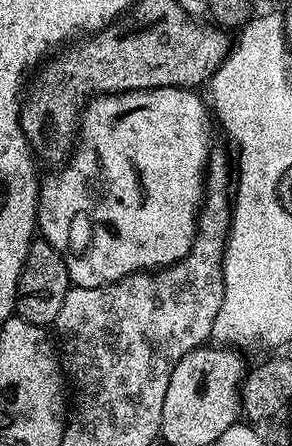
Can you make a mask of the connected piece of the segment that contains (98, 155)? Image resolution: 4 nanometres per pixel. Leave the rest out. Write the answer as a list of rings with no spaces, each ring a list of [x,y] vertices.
[[[147,88],[137,92],[100,94],[89,99],[88,103],[84,105],[78,121],[78,139],[75,141],[74,151],[67,163],[57,171],[61,171],[57,176],[45,175],[41,179],[40,201],[36,211],[39,235],[48,240],[50,246],[54,246],[54,250],[62,253],[68,267],[68,277],[72,279],[75,287],[106,286],[127,276],[133,276],[135,272],[168,268],[182,258],[186,258],[186,254],[192,249],[192,243],[196,241],[196,218],[206,187],[206,169],[210,155],[208,143],[212,140],[212,124],[208,121],[210,108],[205,97],[203,100],[198,93],[199,91],[191,88]]]

